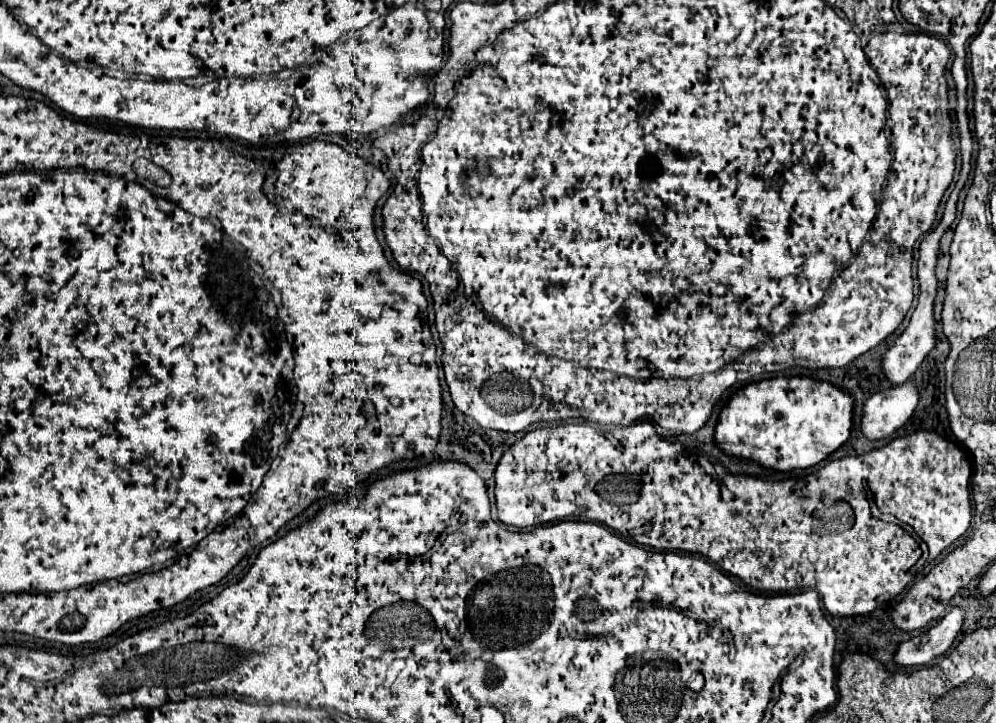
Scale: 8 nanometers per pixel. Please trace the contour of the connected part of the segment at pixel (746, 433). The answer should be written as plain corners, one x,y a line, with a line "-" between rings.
810,376
768,378
744,386
730,398
728,406
724,406
724,410
720,412
714,438
718,446
730,456
750,458
762,466
786,472
796,468
810,468
822,462
836,448
840,448
850,438
852,418
854,418
854,396
826,380
816,380

